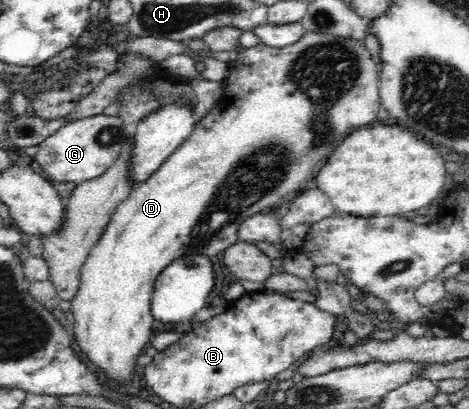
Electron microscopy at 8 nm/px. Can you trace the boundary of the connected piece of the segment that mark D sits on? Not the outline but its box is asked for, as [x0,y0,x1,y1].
[69,30,382,387]

